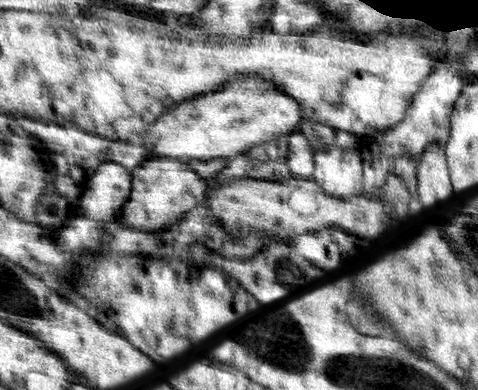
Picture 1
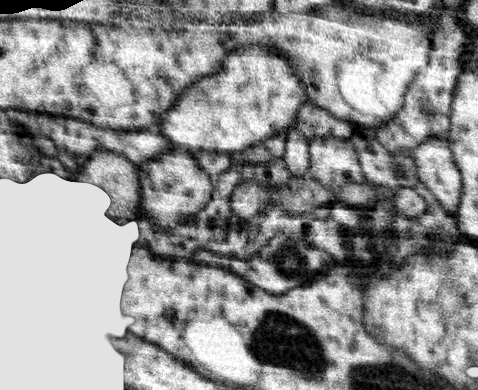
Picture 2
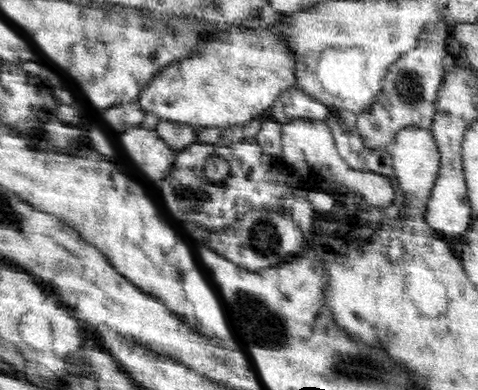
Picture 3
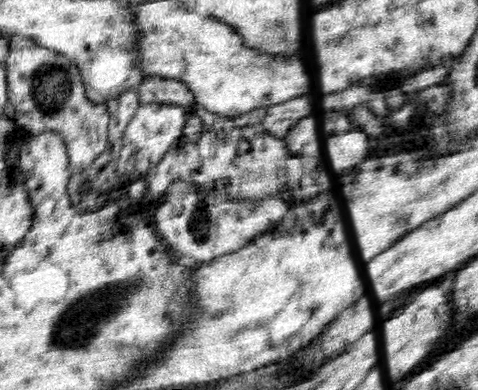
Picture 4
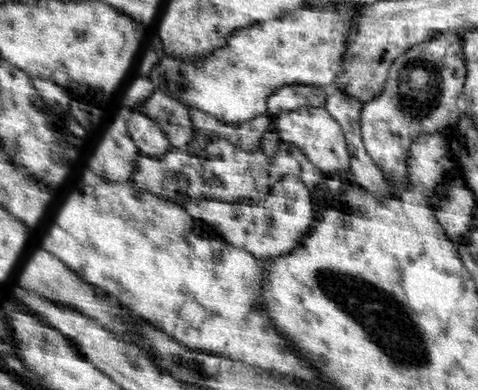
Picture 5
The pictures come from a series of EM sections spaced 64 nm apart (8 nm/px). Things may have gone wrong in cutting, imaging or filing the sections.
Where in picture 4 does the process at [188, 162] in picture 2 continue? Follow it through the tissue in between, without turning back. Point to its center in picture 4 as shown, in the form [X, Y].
[309, 138]

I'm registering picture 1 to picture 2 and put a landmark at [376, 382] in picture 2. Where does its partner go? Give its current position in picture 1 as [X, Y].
[360, 376]

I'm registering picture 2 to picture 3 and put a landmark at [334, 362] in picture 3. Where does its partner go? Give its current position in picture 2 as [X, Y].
[359, 378]

